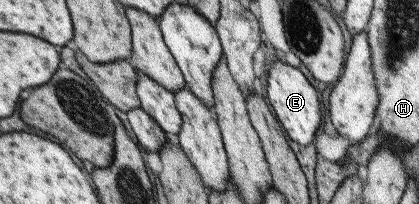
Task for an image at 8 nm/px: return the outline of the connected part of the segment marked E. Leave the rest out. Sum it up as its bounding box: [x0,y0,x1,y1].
[266,61,320,146]

